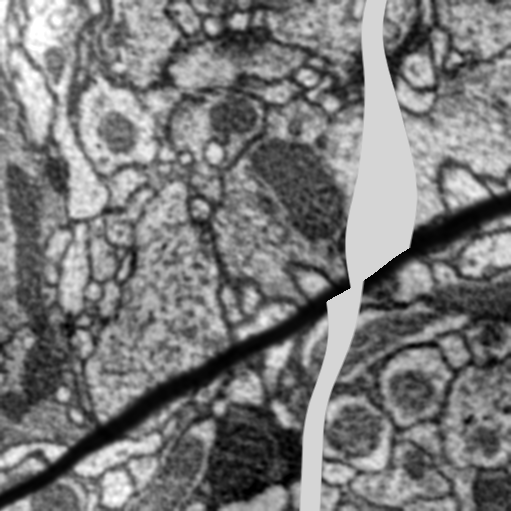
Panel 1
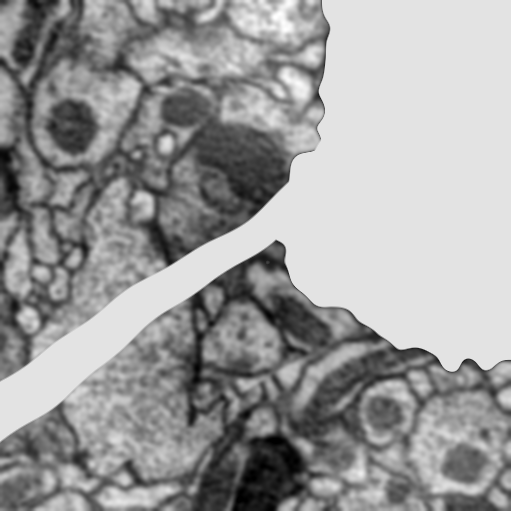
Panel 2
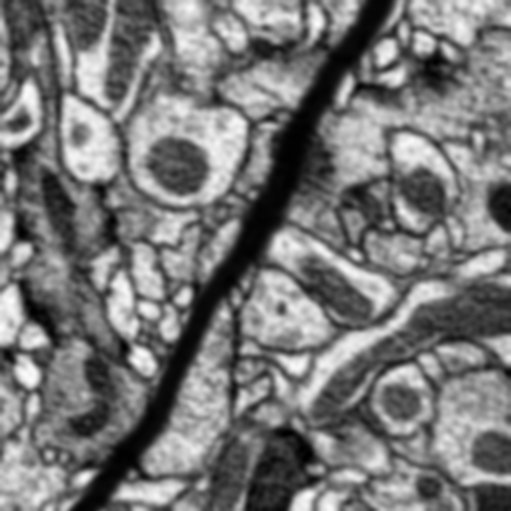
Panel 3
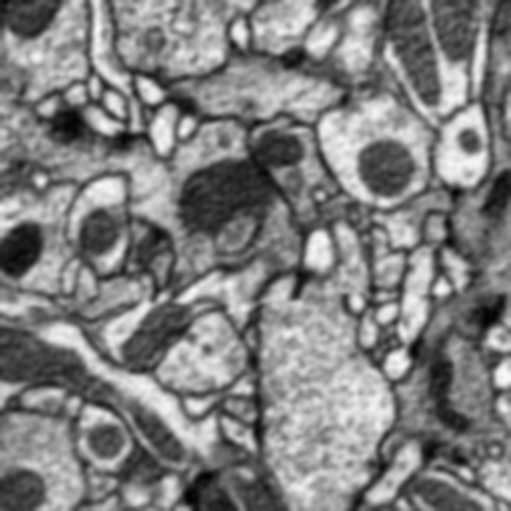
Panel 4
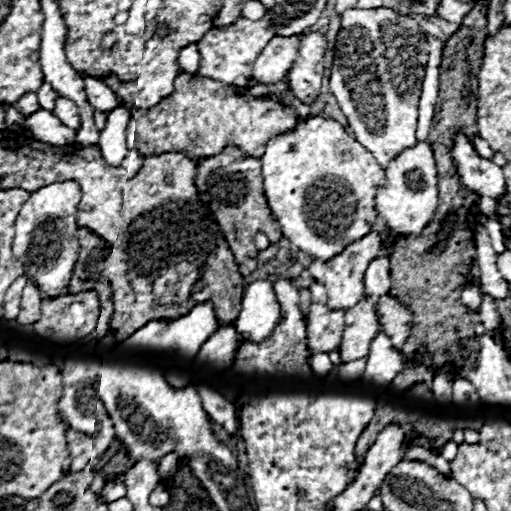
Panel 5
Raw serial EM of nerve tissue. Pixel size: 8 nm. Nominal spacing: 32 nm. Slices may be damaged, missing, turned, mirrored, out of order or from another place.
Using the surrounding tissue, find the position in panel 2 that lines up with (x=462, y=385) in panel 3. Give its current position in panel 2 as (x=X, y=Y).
(x=445, y=401)

